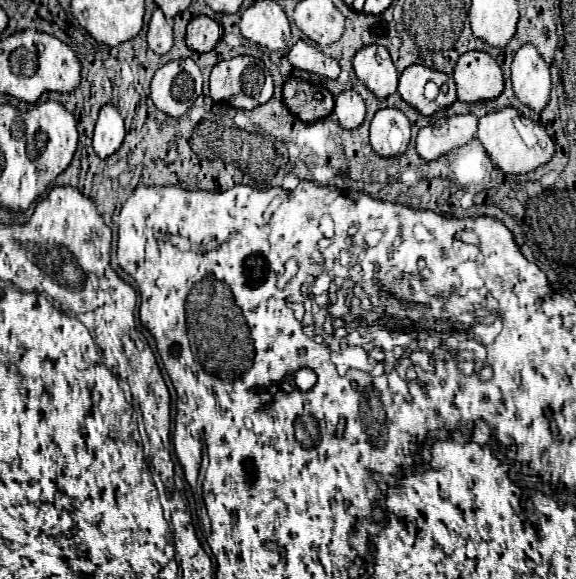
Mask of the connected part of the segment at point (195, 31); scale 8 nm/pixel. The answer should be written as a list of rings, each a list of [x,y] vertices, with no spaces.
[[[196,16],[186,30],[186,44],[196,52],[210,52],[222,38],[222,28],[208,16]]]

